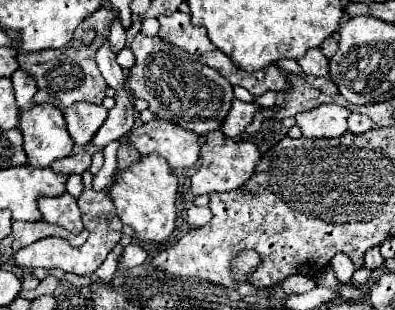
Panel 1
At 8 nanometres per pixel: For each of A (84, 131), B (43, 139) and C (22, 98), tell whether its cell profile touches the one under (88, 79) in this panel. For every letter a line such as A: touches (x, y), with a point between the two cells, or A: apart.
A: touches (82, 100)
B: touches (49, 103)
C: touches (33, 79)

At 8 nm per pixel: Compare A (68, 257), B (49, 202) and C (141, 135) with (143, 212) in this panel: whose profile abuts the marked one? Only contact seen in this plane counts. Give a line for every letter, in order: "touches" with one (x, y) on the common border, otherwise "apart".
A: touches (114, 206)
B: apart
C: touches (161, 157)

